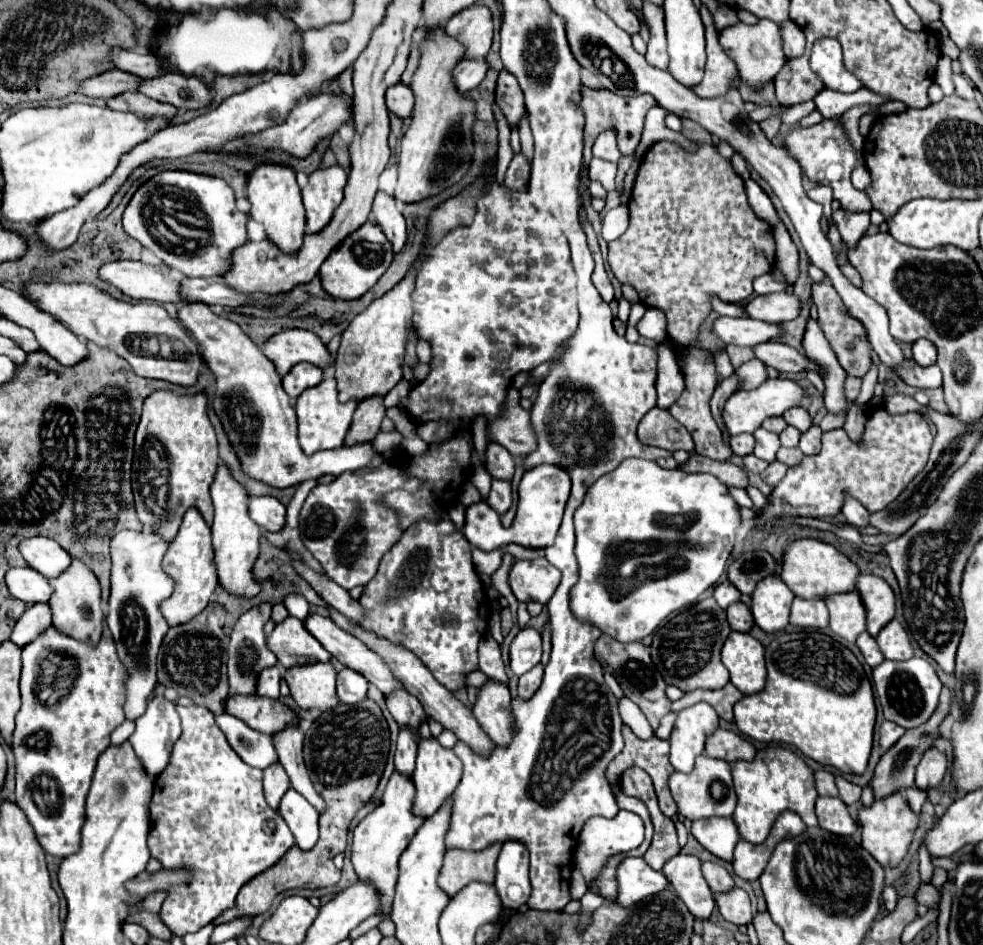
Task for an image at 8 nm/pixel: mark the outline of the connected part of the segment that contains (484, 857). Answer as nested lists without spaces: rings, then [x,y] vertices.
[[[495,843],[481,853],[451,849],[445,853],[445,861],[437,879],[437,885],[449,895],[455,897],[465,885],[473,881],[495,883],[495,861],[501,851],[501,845]]]

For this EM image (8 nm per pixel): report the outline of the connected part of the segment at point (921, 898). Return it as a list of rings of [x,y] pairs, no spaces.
[[[921,883],[921,885],[917,887],[917,891],[915,891],[915,899],[917,899],[917,903],[931,907],[931,905],[939,899],[939,891],[937,891],[933,885]]]

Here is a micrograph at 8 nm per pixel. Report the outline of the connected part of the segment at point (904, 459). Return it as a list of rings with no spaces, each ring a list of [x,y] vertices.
[[[875,407],[867,413],[865,431],[859,441],[851,441],[845,429],[823,433],[823,449],[787,469],[787,475],[769,497],[769,505],[761,511],[759,523],[795,515],[819,519],[835,517],[843,509],[845,495],[853,495],[869,513],[881,511],[905,491],[905,485],[909,485],[921,469],[925,469],[931,445],[933,435],[925,415],[891,415],[885,407]]]

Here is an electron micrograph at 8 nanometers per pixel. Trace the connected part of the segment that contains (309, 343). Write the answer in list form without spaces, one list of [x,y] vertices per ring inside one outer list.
[[[289,329],[273,335],[263,345],[263,353],[275,363],[281,377],[301,361],[309,361],[317,367],[327,367],[335,359],[319,341],[319,337],[305,329]]]

